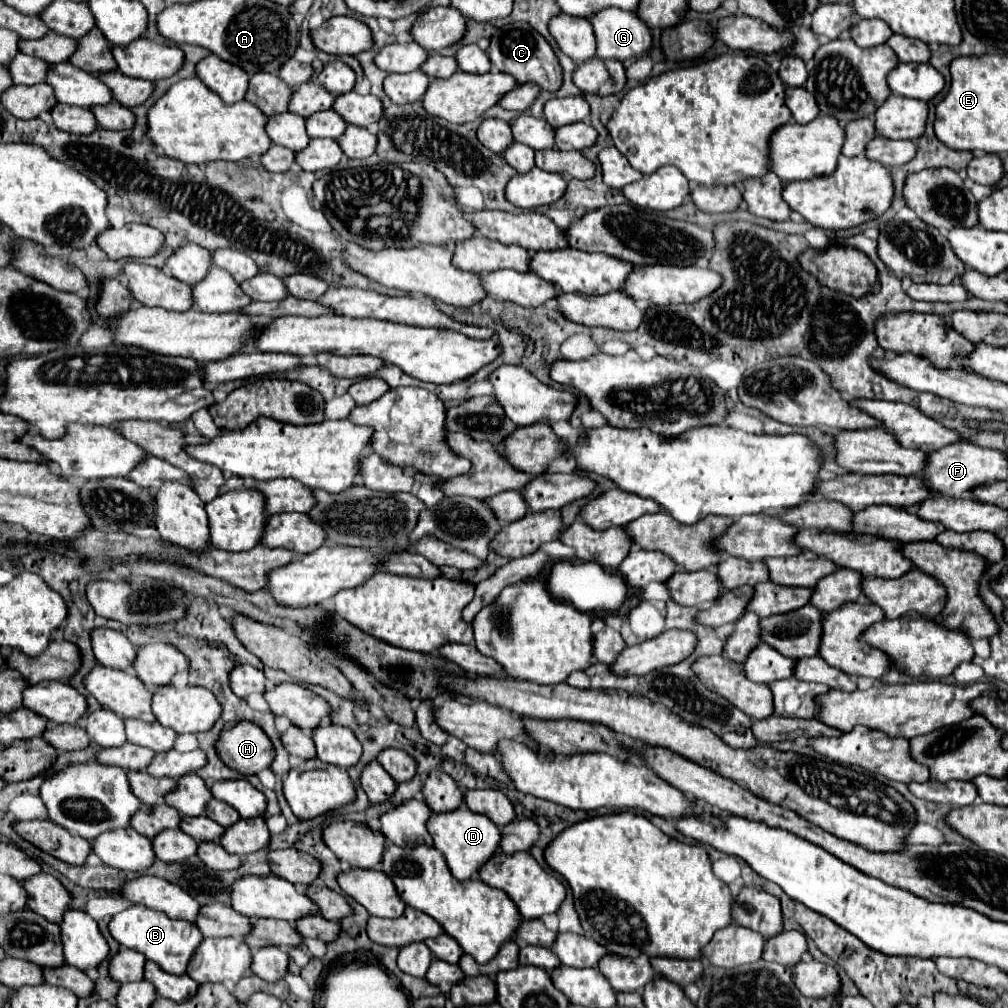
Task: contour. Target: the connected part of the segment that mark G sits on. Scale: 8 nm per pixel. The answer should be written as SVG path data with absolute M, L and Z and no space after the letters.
M608 7L594 11L588 17L594 37L596 37L596 55L600 59L634 59L640 53L648 51L652 45L650 31L634 13L624 9Z

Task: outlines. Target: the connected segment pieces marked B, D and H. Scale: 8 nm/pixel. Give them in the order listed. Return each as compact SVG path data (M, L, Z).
M132 905L132 907L124 909L122 913L114 915L112 921L108 923L108 931L122 947L140 951L146 959L158 963L160 969L164 969L166 973L172 973L172 975L186 973L186 965L188 965L188 959L192 957L192 951L196 951L196 947L204 939L200 935L200 929L192 921L170 919L168 915L164 915L160 911L152 911L144 905Z
M460 805L454 811L430 815L426 827L428 827L428 833L432 835L434 847L444 855L450 873L460 881L472 879L472 875L476 875L476 871L480 869L480 863L484 863L484 859L496 853L498 841L500 841L500 829L486 815L472 813L464 805Z
M240 721L232 729L222 731L214 747L222 763L242 775L268 769L274 759L268 735L250 721Z

